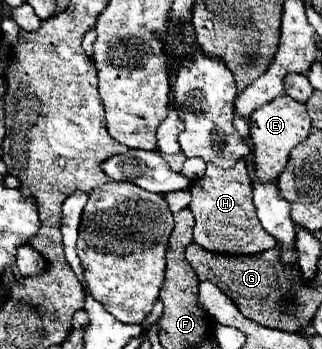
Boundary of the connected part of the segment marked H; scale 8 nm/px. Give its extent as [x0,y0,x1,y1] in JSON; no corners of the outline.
[189,159,277,255]

